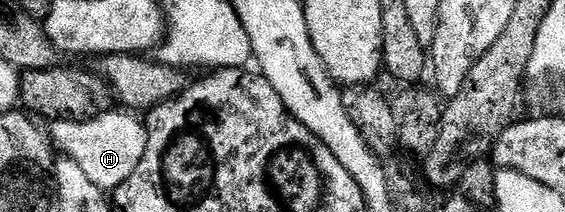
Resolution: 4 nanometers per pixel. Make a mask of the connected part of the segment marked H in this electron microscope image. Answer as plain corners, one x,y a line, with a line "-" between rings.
119,111
103,112
93,120
54,120
50,124
51,143
57,149
60,147
67,159
78,162
94,186
105,190
114,190
126,182
130,174
134,174
138,162
142,162
142,154
146,154
148,130
145,121
131,111

